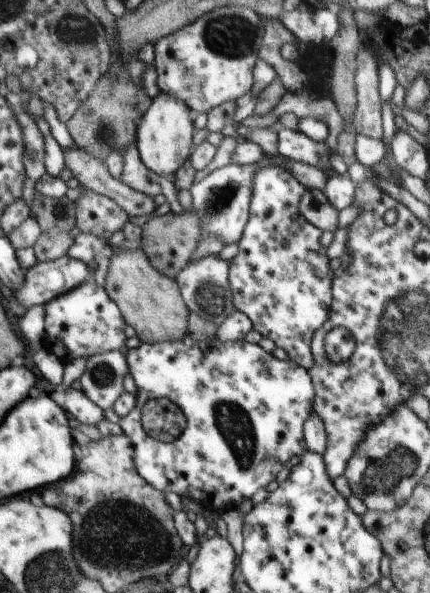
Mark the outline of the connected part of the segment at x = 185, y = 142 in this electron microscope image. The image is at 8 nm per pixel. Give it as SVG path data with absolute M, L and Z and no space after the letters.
M162 91L148 104L149 106L140 118L140 124L137 125L137 130L135 131L138 153L142 163L155 175L162 178L172 178L184 161L189 157L194 145L192 139L196 127L194 127L194 120L190 117L190 111L192 109L186 105L186 101L182 101L182 99L178 99L178 97L172 97Z

